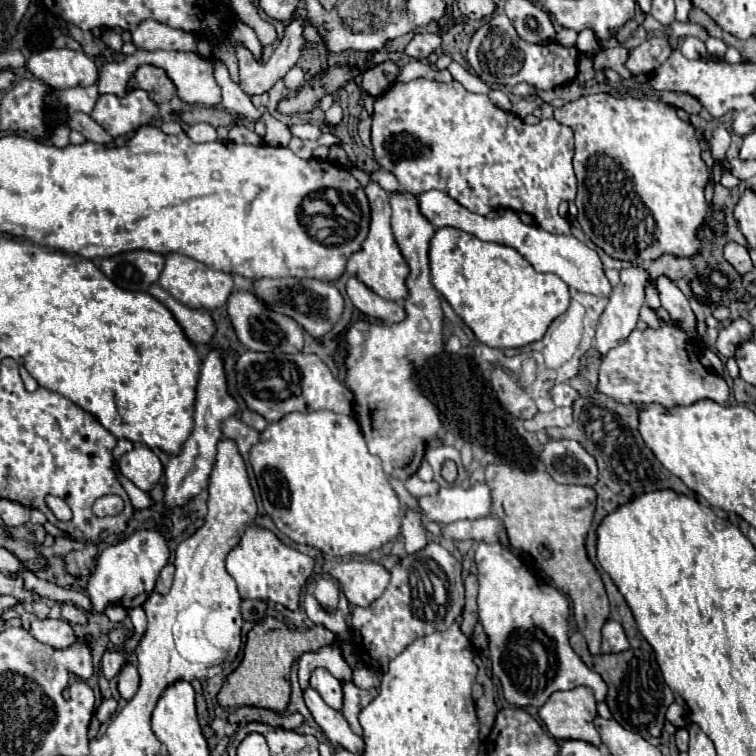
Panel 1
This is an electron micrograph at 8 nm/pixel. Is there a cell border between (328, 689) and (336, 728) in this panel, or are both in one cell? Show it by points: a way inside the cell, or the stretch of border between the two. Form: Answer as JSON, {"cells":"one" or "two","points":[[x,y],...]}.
{"cells":"two","points":[[310,687],[314,688],[322,696],[324,702],[330,708],[341,711]]}

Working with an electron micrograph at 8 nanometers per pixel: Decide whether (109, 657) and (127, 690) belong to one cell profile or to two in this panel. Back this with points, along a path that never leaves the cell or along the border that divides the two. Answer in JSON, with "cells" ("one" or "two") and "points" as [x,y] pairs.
{"cells":"two","points":[[117,676],[120,673],[120,670],[122,669],[123,663],[128,661]]}

